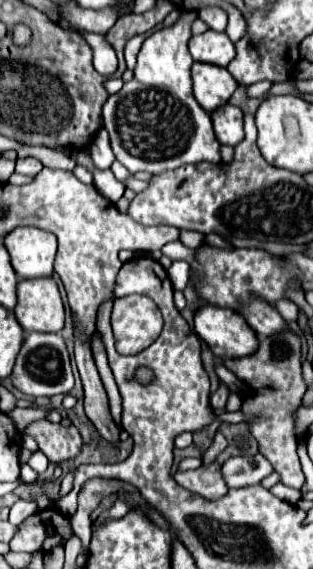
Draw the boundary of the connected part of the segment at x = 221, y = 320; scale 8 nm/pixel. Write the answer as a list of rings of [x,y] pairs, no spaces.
[[[206,303],[194,315],[194,329],[218,357],[242,357],[254,353],[258,345],[246,319],[228,307]]]

